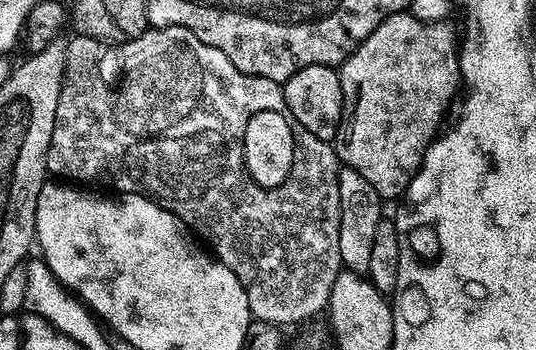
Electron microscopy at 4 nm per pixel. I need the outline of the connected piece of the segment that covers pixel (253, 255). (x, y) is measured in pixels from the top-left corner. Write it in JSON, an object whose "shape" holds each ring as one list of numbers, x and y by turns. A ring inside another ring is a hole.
{"shape":[[148,27,140,35,124,40,118,46,119,57,111,57,106,44,91,38,72,36,67,46,67,66,63,76,61,87,61,99,57,103,57,115,53,135,47,152,47,172,59,179,66,179,71,183,91,183,96,181,99,185,112,185,112,190,119,193,140,193,143,197,149,197,158,201,161,207,165,207,177,220,180,221,192,234,198,235,209,246,210,252,219,258,237,279,241,279,241,287,245,287,245,295,249,299,249,311,256,321,264,321,270,325,288,327,298,321,307,321,324,312,327,308,329,291,333,291,333,279,344,268,341,259,341,247,339,246,339,228,341,227,341,195,339,194,339,171,341,162,336,146,329,141,317,139,317,135,309,135,301,123,291,121,292,135,295,137,295,154,291,174,283,185,276,189,263,189,247,173,246,161,243,158,243,140,245,129,249,124,252,114,260,110,287,111,285,95,280,82,270,81,264,77,251,77,243,73,217,47,209,47,193,35,185,27,165,27,156,29]]}

